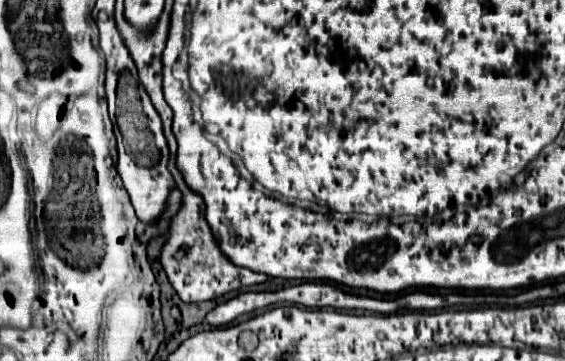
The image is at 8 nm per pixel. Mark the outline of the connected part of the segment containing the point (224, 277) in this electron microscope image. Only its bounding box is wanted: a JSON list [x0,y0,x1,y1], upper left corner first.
[160,134,266,302]

